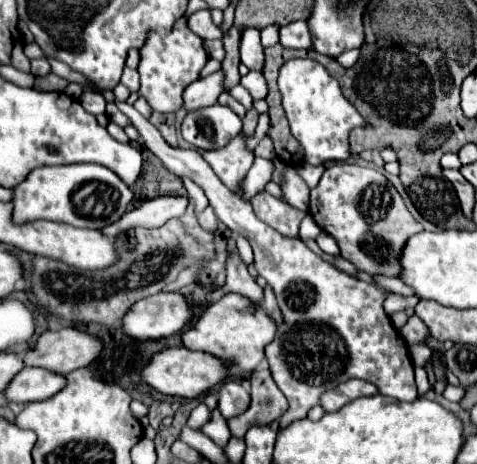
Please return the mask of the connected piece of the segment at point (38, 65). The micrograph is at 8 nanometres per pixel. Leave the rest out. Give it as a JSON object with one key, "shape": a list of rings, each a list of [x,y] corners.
{"shape":[[[41,57],[41,59],[33,59],[33,61],[31,61],[31,73],[37,75],[37,77],[49,75],[49,73],[51,73],[51,65],[49,65],[49,61],[47,61],[45,57]]]}

